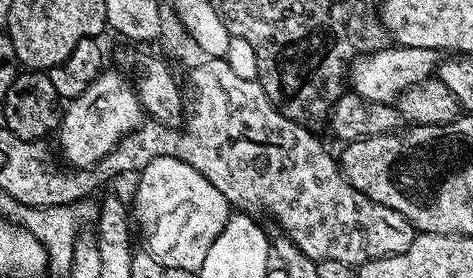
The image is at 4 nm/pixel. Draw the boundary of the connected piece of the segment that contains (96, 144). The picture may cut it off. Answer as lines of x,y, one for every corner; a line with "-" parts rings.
105,70
77,99
70,101
62,113
57,137
58,151
75,170
86,170
100,164
129,133
145,122
143,104
135,93
134,83
122,71

